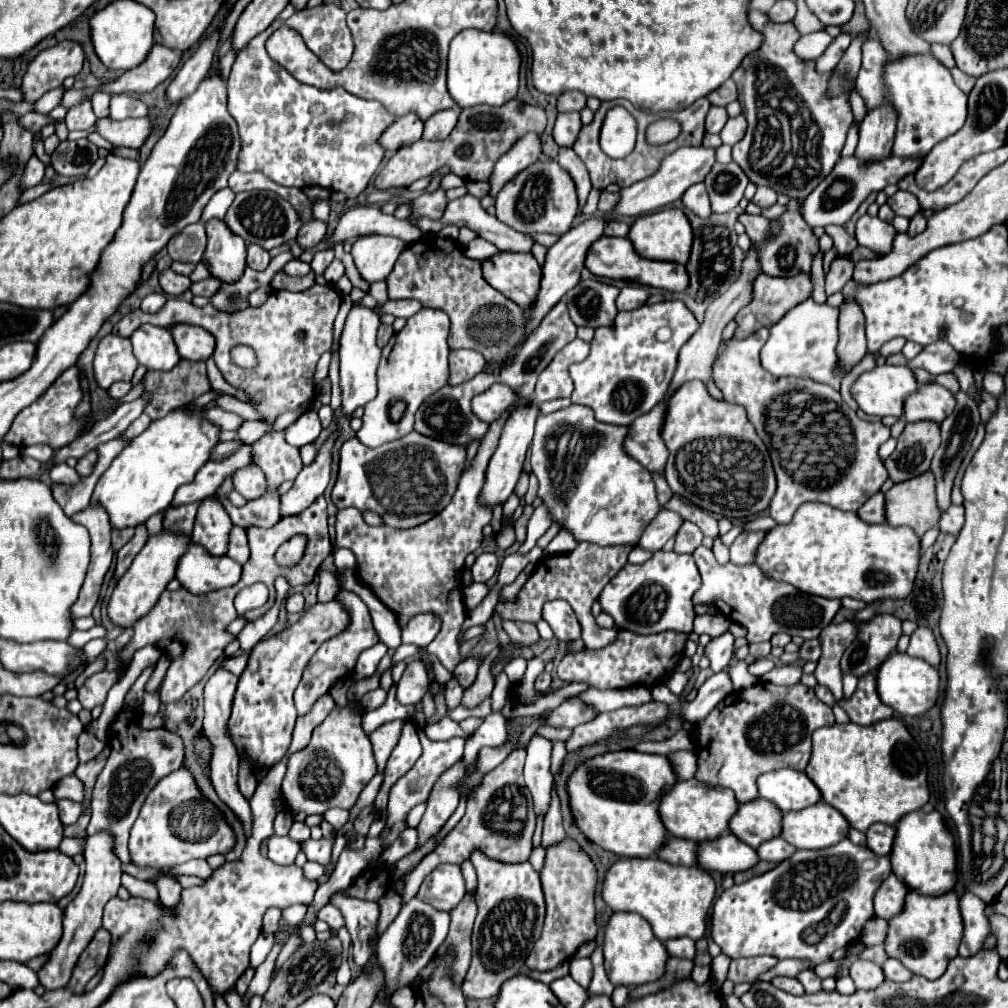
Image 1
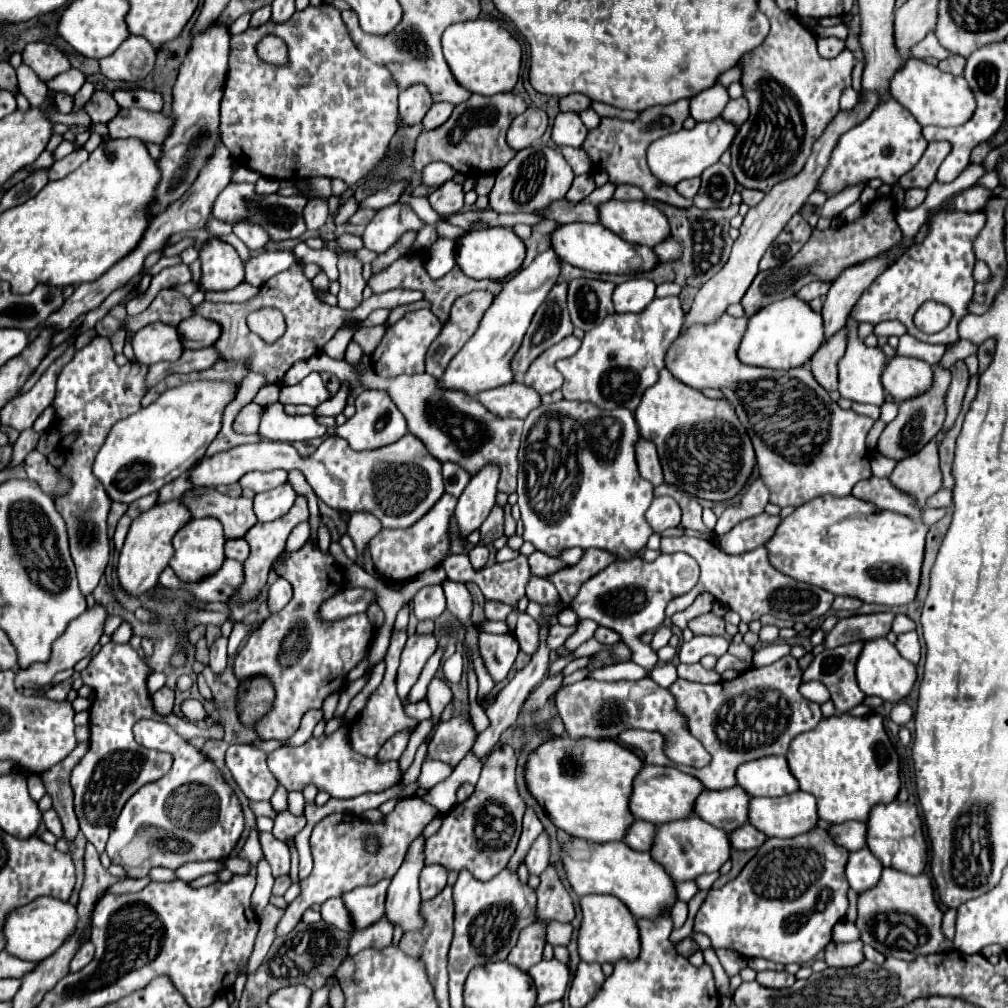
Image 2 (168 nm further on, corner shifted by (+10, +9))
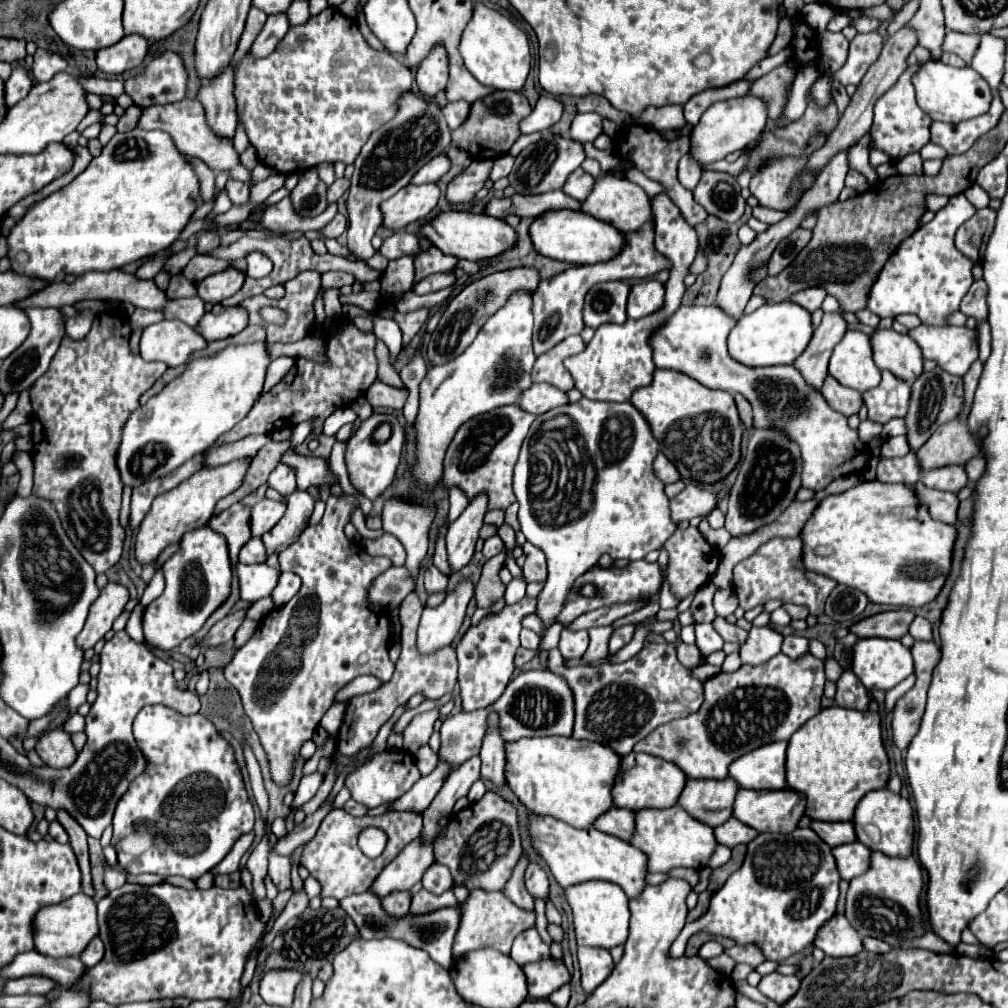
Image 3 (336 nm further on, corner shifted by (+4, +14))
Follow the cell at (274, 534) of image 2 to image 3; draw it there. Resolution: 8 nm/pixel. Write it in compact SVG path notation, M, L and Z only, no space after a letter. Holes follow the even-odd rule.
M306 491L292 493L288 497L288 509L284 517L274 525L274 529L270 529L270 533L262 535L266 555L282 553L282 549L292 545L306 529L312 511L314 511L314 499Z

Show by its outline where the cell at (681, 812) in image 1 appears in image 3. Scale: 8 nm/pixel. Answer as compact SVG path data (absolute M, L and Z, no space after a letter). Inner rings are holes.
M628 753L626 757L622 757L622 771L612 789L614 805L632 811L666 809L678 803L678 797L682 795L686 781L688 777L678 769L678 765L670 765L668 761L662 761L660 757L650 757L648 753Z

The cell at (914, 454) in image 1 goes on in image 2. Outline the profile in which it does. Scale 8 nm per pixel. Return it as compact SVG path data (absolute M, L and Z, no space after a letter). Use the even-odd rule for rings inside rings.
M934 368L934 382L932 382L930 390L926 390L924 394L908 398L908 400L898 404L898 416L896 416L894 422L890 422L884 428L884 432L882 432L880 440L878 440L878 450L888 458L904 460L906 456L916 454L926 442L930 442L942 430L944 420L946 420L944 398L946 398L948 386L950 386L950 370Z

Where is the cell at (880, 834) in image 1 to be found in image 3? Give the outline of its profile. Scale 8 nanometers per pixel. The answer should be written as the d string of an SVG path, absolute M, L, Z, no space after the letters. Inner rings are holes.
M812 821L810 825L830 847L838 847L838 845L846 845L856 841L856 833L854 833L854 825L852 821L838 821L838 823L826 823L826 821Z

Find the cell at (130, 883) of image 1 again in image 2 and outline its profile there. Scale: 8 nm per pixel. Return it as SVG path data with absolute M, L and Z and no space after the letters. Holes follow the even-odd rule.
M157 867L151 869L148 876L150 877L151 881L174 881L176 876L174 872L170 869Z

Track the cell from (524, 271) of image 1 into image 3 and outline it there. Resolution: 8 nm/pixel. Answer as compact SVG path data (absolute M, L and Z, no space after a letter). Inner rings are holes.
M446 211L434 217L430 223L426 223L420 231L420 235L428 237L432 245L442 249L446 255L454 255L458 259L470 259L470 261L484 261L492 259L504 251L510 251L518 243L516 231L504 221L504 219L494 219L486 213L466 213L466 211Z

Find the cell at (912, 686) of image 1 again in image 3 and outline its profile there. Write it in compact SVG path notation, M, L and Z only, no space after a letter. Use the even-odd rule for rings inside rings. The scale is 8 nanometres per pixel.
M858 639L852 647L852 671L868 691L890 691L914 673L914 661L898 639Z

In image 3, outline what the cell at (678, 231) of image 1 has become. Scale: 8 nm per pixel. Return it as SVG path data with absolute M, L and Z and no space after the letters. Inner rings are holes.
M604 175L596 181L592 193L582 203L582 211L600 221L610 223L612 227L616 227L618 231L624 231L624 233L642 227L644 221L654 221L654 215L650 209L650 199L648 199L646 191L640 189L638 185L630 183L624 177L612 177L612 175Z

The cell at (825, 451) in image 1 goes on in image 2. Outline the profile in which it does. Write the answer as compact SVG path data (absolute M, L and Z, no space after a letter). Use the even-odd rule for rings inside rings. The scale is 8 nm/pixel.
M722 314L712 324L692 324L670 344L664 358L666 368L676 380L684 382L686 386L692 386L696 390L718 388L724 392L726 400L734 406L742 426L746 428L754 444L760 474L770 490L770 502L784 508L784 506L800 506L824 494L848 496L856 482L872 476L866 450L866 434L874 422L852 410L842 410L830 398L830 394L812 378L812 372L804 366L792 370L768 370L768 368L744 366L744 362L736 358L736 344L740 344L744 326L746 318L732 318L730 314Z

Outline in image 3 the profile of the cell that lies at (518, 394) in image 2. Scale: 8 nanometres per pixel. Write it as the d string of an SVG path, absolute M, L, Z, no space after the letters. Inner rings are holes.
M532 383L530 389L526 389L526 393L522 393L522 397L518 399L520 409L526 409L532 415L542 415L564 403L568 403L566 393L546 383Z

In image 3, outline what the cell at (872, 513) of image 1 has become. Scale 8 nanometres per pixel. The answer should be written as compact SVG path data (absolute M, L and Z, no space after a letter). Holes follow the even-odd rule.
M916 481L910 487L914 489L914 493L918 493L918 499L922 501L922 505L928 507L930 517L942 523L950 523L950 525L956 523L956 509L958 509L956 493L928 489L926 485L922 485L922 481Z

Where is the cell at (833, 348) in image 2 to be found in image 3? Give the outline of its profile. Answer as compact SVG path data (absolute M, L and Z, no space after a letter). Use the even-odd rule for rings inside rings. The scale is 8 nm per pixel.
M830 375L822 383L822 395L826 397L826 401L830 403L832 409L838 409L846 417L850 417L852 413L858 413L858 409L862 405L862 395L858 391L838 385L838 381L834 381L834 377L830 377Z

